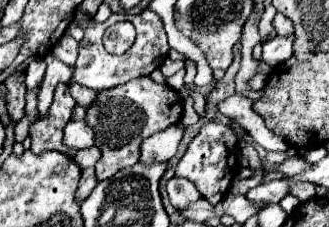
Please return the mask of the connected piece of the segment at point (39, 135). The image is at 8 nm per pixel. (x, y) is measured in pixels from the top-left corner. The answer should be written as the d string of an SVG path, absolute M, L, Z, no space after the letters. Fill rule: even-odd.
M57 84L49 112L43 118L37 118L29 126L29 138L31 138L31 152L33 154L41 154L47 150L57 150L57 152L63 152L71 158L77 154L77 148L67 148L63 144L63 128L71 120L75 104L77 102L71 98L69 86Z

